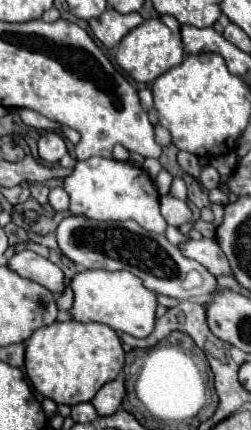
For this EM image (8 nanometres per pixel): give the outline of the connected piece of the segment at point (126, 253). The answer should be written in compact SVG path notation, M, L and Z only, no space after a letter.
M70 215L58 225L56 239L62 253L82 269L124 269L140 277L146 289L180 301L196 295L212 295L220 289L216 277L198 261L186 259L180 249L166 239L166 235L146 231L134 221L94 221L82 215Z

